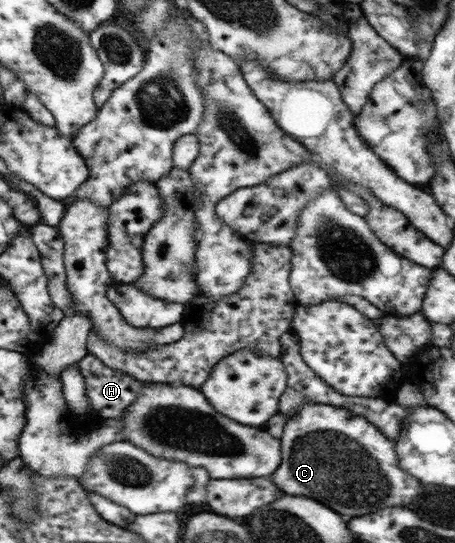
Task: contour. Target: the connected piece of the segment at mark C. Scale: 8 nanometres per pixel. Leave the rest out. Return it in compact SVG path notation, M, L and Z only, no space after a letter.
M312 402L284 417L282 462L269 478L286 495L308 496L350 520L380 508L406 506L422 490L430 490L400 468L392 440L363 416L344 407Z

